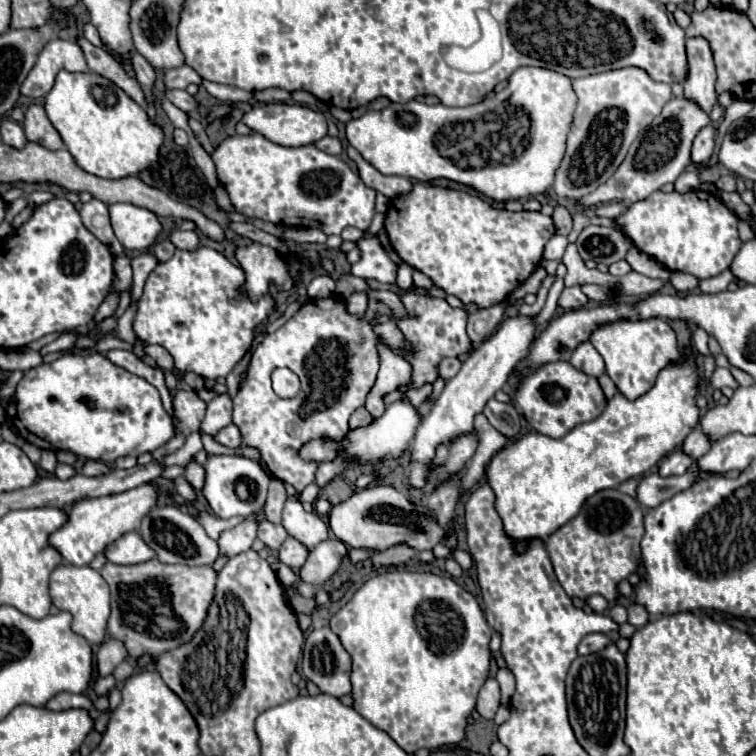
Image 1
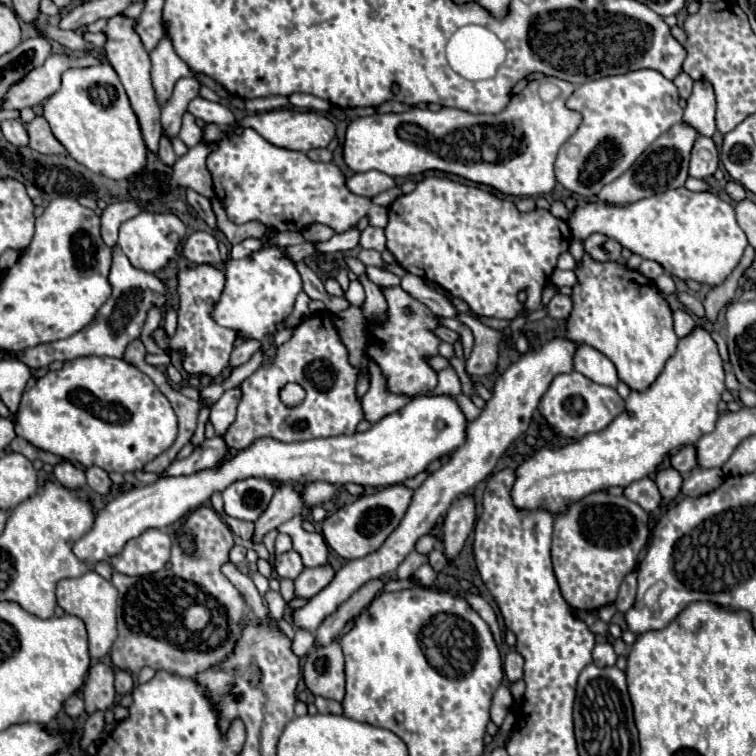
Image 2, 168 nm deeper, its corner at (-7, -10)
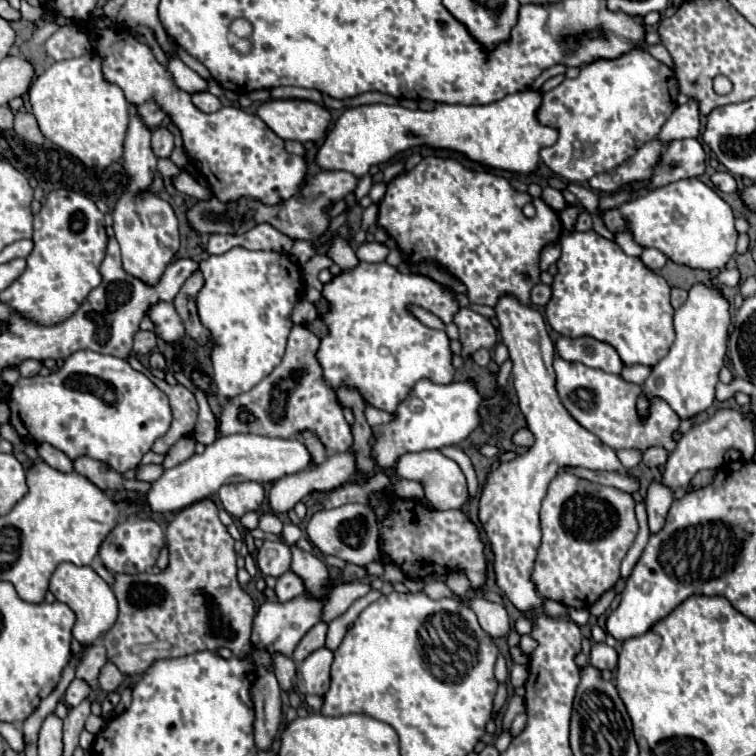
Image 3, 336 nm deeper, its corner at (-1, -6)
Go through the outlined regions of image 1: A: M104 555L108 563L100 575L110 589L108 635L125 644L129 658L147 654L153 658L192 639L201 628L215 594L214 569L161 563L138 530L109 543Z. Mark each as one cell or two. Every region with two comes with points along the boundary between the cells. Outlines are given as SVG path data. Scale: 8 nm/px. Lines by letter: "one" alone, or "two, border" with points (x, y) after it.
A: two, border (155, 558), (126, 565), (108, 562)

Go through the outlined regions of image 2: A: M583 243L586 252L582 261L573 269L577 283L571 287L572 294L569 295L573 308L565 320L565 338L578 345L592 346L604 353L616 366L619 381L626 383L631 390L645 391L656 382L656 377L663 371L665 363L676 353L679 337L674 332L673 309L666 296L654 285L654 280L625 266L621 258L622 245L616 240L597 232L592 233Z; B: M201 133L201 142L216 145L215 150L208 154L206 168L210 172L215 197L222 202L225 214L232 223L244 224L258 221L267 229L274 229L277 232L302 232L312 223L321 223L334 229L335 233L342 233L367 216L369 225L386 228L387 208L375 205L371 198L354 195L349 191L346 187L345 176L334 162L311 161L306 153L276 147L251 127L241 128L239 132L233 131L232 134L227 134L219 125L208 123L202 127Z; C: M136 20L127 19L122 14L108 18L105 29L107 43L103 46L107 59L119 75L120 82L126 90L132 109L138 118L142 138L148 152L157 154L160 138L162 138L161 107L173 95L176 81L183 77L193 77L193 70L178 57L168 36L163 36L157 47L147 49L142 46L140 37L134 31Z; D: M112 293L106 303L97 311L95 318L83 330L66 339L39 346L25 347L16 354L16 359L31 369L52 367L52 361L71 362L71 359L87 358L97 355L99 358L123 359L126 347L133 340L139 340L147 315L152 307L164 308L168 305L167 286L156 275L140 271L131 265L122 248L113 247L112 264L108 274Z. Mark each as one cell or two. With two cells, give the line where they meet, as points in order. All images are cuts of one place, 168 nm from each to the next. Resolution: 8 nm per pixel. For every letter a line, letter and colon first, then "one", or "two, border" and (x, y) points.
A: two, border (586, 252), (597, 261), (621, 262)
B: one
C: two, border (148, 49), (151, 87), (154, 91), (155, 101), (160, 107)
D: one

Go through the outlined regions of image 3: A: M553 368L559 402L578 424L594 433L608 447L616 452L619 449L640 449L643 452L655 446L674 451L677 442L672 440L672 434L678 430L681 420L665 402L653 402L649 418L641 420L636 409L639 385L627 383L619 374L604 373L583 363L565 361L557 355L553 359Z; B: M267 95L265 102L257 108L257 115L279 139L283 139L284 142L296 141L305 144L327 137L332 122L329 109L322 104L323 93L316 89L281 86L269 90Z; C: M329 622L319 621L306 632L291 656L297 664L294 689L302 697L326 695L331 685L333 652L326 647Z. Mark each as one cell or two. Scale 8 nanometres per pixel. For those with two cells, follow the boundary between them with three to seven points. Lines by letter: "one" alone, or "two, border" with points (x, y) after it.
A: one
B: two, border (268, 97), (300, 98), (321, 104)
C: two, border (324, 646), (316, 648), (297, 664)

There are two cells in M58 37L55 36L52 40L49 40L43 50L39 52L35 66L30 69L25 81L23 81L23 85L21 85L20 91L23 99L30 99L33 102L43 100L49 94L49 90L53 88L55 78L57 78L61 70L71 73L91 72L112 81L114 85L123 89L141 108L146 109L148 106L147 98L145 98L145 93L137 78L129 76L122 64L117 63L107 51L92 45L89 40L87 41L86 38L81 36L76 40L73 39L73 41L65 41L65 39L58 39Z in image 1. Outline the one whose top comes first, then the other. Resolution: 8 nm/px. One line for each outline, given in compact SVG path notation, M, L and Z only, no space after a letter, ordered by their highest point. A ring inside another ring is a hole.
M58 37L49 40L39 52L35 66L30 69L21 85L23 99L30 99L33 102L43 100L53 88L55 78L61 70L71 73L89 72L85 54L77 40L65 41Z
M79 36L76 40L81 46L83 54L85 54L89 72L112 81L114 85L123 89L141 108L146 109L148 106L147 98L145 98L145 93L136 77L129 76L122 64L117 63L107 51L92 45L86 38Z

